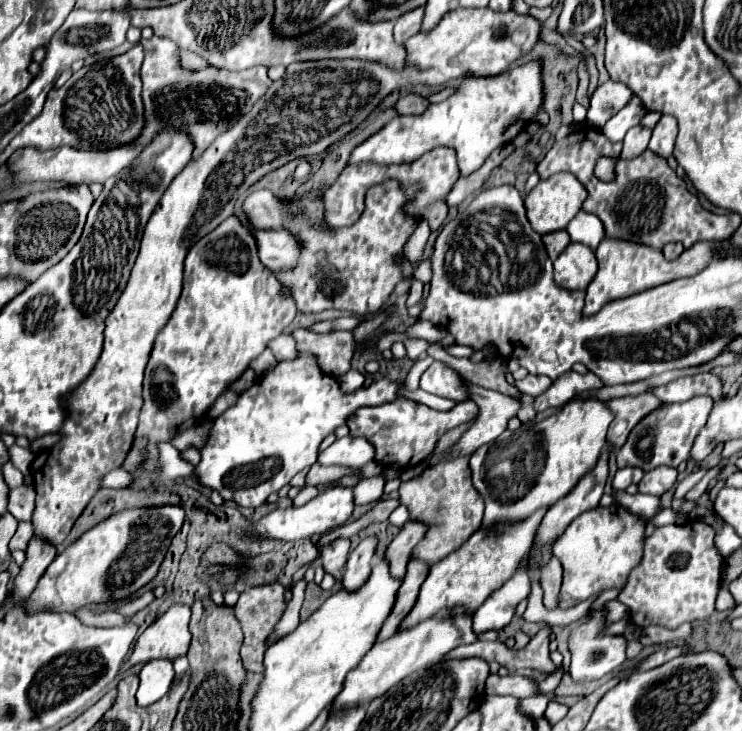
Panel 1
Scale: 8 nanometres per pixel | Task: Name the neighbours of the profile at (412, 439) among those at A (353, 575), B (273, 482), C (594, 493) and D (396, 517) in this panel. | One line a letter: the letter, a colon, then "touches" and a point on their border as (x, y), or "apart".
A: apart
B: touches (398, 399)
C: apart
D: apart

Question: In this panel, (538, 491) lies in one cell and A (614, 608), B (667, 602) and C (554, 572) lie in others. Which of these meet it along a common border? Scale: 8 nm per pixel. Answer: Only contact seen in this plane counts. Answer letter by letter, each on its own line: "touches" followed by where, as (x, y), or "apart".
A: apart
B: apart
C: apart

